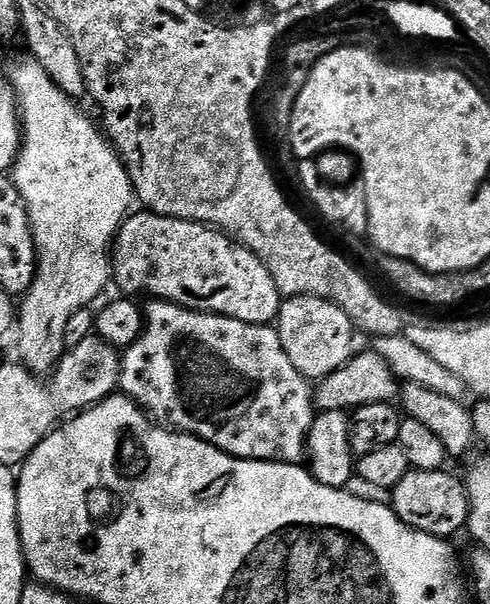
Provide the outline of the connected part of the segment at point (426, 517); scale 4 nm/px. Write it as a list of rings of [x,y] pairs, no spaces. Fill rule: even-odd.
[[[443,468],[424,472],[412,470],[404,476],[390,495],[389,505],[394,515],[406,526],[431,534],[437,538],[453,539],[458,529],[465,527],[470,521],[470,504],[466,501],[466,487],[463,479],[449,474],[449,469]]]

